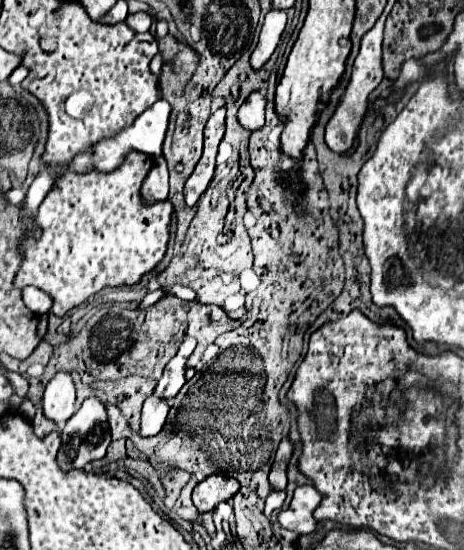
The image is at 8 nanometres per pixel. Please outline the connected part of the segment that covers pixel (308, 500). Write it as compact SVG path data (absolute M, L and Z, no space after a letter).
M312 484L298 486L290 502L290 508L278 514L278 522L284 528L294 530L298 534L312 534L316 530L316 520L312 512L318 508L320 500L322 496Z

